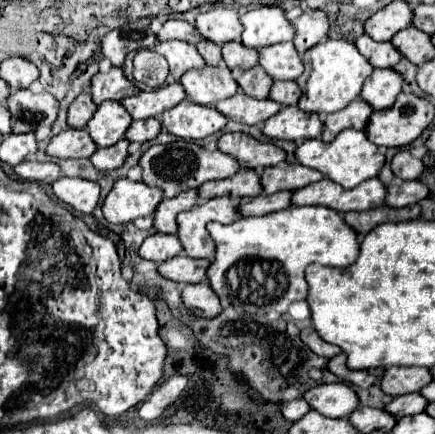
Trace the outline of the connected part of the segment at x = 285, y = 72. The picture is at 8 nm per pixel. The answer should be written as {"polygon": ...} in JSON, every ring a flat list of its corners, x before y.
{"polygon":[[292,41,262,47,258,51,258,63,274,81,294,81,304,71,302,59]]}

